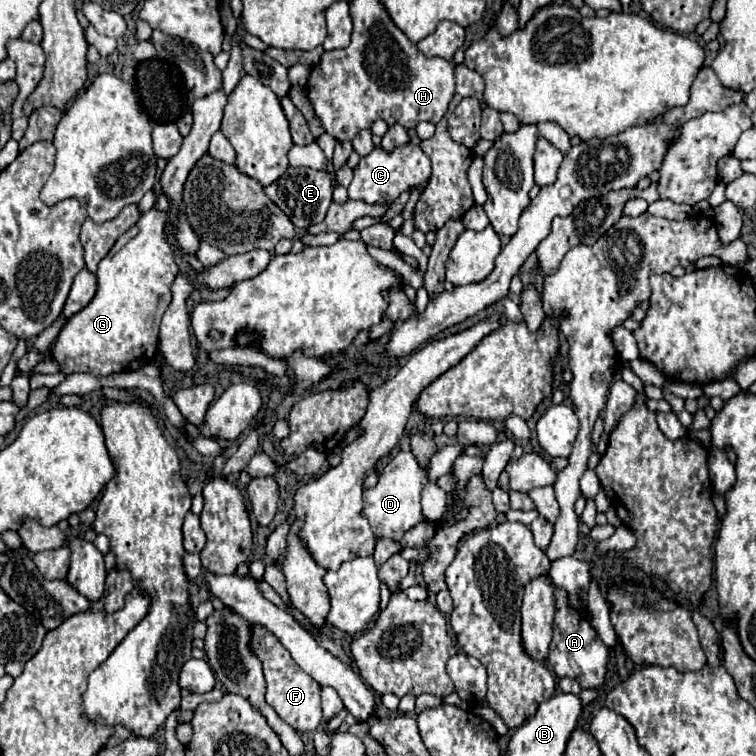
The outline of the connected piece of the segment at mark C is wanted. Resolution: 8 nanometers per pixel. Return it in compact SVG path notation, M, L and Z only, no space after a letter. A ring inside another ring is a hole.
M401 144L391 152L383 150L381 146L375 146L375 150L369 156L363 156L361 162L357 164L355 178L347 190L351 200L363 200L367 204L383 204L393 202L399 198L401 192L427 182L429 176L431 176L431 160L423 154L419 146Z

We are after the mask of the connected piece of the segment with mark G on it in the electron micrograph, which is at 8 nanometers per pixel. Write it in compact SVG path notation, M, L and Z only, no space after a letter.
M151 208L147 214L139 218L139 222L127 230L115 246L109 250L109 254L99 262L97 270L97 294L93 300L77 314L73 314L61 332L57 334L55 342L49 348L49 360L57 362L61 366L63 374L73 372L89 372L97 378L109 376L109 374L121 374L137 370L157 356L157 344L159 344L159 324L165 314L165 310L171 304L171 286L177 276L177 264L175 256L165 240L163 224L167 216L155 208Z

